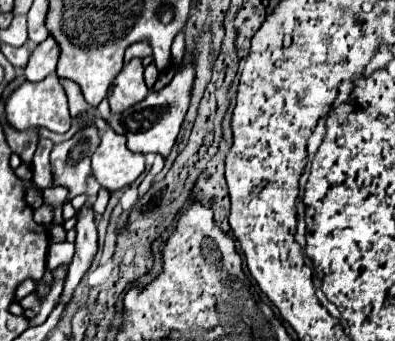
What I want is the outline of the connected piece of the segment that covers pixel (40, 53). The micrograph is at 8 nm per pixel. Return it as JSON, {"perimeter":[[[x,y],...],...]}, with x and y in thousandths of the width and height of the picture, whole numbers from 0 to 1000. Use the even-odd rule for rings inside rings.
{"perimeter":[[[124,106],[114,123],[104,123],[73,170],[73,188],[63,199],[63,223],[73,240],[99,240],[109,229],[119,229],[124,217],[139,211],[144,199],[144,176],[149,176],[154,141],[139,123],[134,106]]]}

